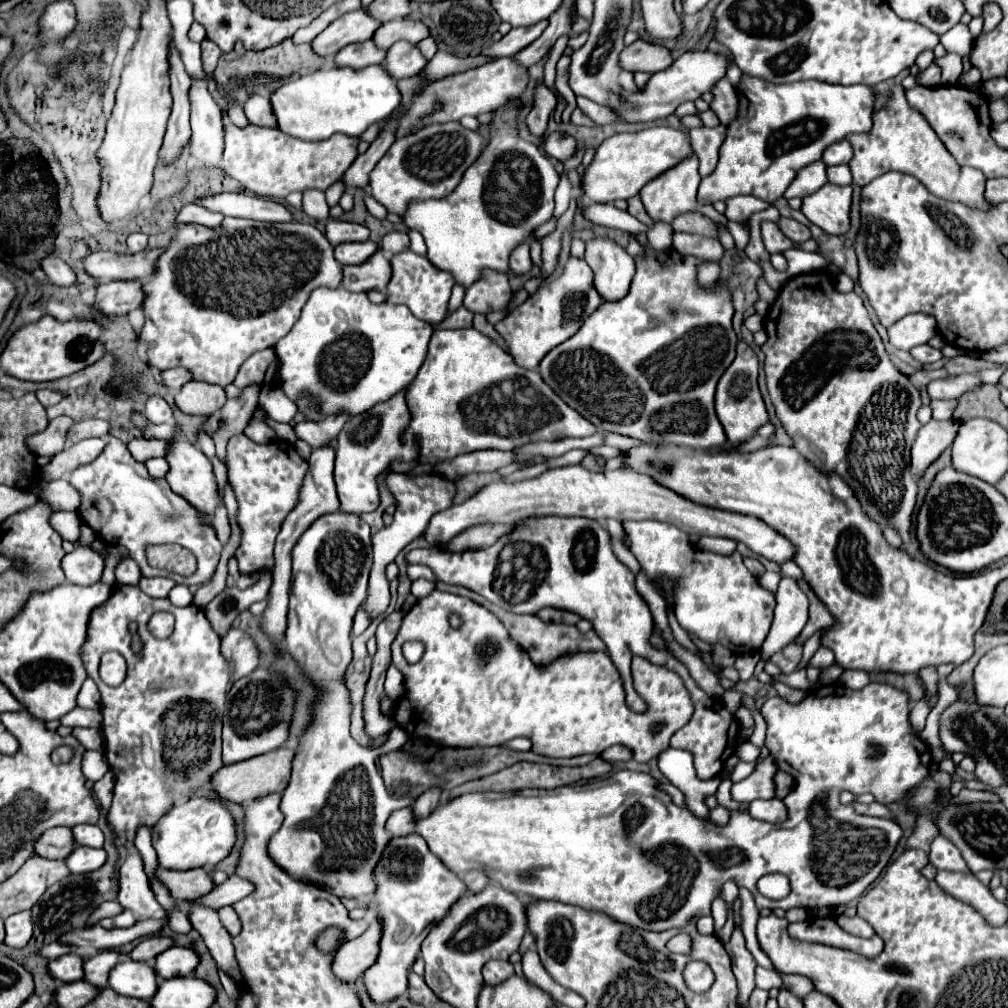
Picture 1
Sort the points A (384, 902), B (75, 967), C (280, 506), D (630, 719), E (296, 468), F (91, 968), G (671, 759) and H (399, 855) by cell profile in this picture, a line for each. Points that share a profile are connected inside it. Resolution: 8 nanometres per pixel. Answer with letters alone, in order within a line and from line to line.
A H
B
C E
D
F
G

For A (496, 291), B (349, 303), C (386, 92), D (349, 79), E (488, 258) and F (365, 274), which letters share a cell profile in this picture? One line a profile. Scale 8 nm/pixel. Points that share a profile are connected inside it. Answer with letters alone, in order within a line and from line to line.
A
B
C D
E
F

